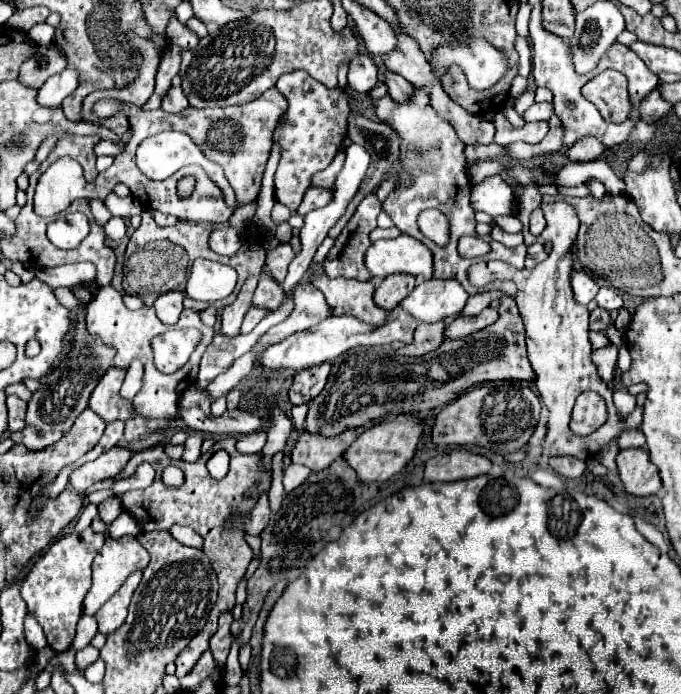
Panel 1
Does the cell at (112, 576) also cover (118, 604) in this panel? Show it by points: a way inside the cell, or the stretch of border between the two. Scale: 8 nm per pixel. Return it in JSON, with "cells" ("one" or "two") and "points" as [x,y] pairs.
{"cells":"two","points":[[95,616],[96,612],[118,591],[118,588],[120,588],[132,572],[143,571]]}

